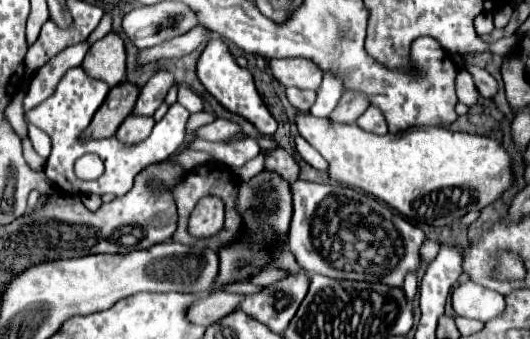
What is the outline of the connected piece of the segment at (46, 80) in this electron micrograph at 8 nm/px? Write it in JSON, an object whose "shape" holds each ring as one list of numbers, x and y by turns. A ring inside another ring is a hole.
{"shape":[[82,41,78,45,66,47,62,53,52,57,44,67,40,67,34,73,30,89,28,89,26,97,24,97,24,111,30,111,32,107,40,105,44,99,48,99,54,93,54,89,56,89,58,81,62,79,62,75,70,67,78,67,82,63,86,51,88,51,88,43]]}

